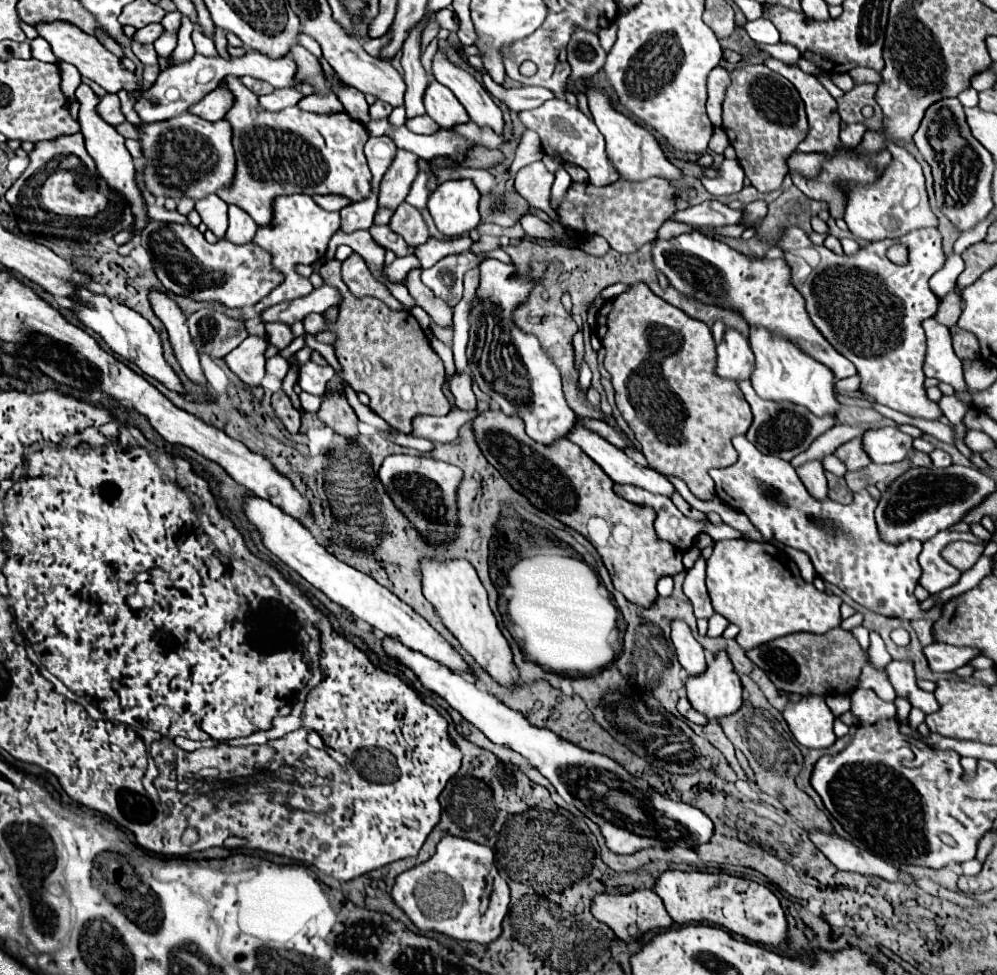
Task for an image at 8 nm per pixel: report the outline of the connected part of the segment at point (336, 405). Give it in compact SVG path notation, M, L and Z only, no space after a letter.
M327 393L323 395L323 405L317 413L317 417L331 427L335 433L346 437L349 440L357 439L357 418L352 407L349 407L345 393L341 397L329 397Z

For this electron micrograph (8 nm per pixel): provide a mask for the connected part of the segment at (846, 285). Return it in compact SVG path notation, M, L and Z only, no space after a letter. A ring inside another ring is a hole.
M787 227L783 239L779 241L779 247L783 247L785 261L793 271L793 283L805 297L811 321L815 323L815 327L819 327L819 331L823 331L829 343L857 367L857 373L863 379L863 389L859 391L873 397L877 403L897 409L909 417L939 421L939 417L943 415L941 407L927 397L923 387L923 361L927 351L927 339L921 321L933 317L939 303L939 299L929 289L927 281L935 271L939 271L945 265L941 235L935 229L919 229L899 239L883 239L869 243L867 247L861 247L857 255L849 257L837 255L825 245L813 245L801 229ZM895 243L903 243L909 249L909 261L905 265L895 265L887 257L887 249Z

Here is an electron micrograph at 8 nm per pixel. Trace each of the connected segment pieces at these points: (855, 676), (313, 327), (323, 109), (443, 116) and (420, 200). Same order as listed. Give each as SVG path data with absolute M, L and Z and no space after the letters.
M835 627L823 635L791 633L747 651L747 657L767 673L777 689L801 695L851 695L857 689L861 671L867 663L865 651L861 649L853 633L841 627Z
M317 313L307 315L307 317L303 319L303 325L305 325L305 331L307 331L307 333L311 333L311 335L315 335L315 331L319 331L319 327L325 327L323 317L321 317L321 315L317 315Z
M313 93L304 96L297 104L301 111L311 111L311 113L327 113L327 111L343 111L343 105L335 97L335 93L329 95L317 95Z
M431 79L425 97L423 97L427 115L443 129L451 129L457 123L465 123L469 121L467 111L461 107L459 99L453 95L451 89L447 89L445 85L437 83L435 79Z
M419 173L415 177L415 183L413 183L413 187L411 187L411 191L409 191L409 195L407 195L405 201L409 205L415 205L417 209L421 209L421 207L427 205L427 197L429 197L429 191L427 191L427 175L425 173Z

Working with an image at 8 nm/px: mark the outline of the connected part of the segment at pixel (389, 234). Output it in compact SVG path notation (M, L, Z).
M387 225L381 227L371 227L369 229L371 237L375 239L375 243L379 243L385 249L391 249L397 257L414 254L415 248L409 247L397 233L393 233Z

